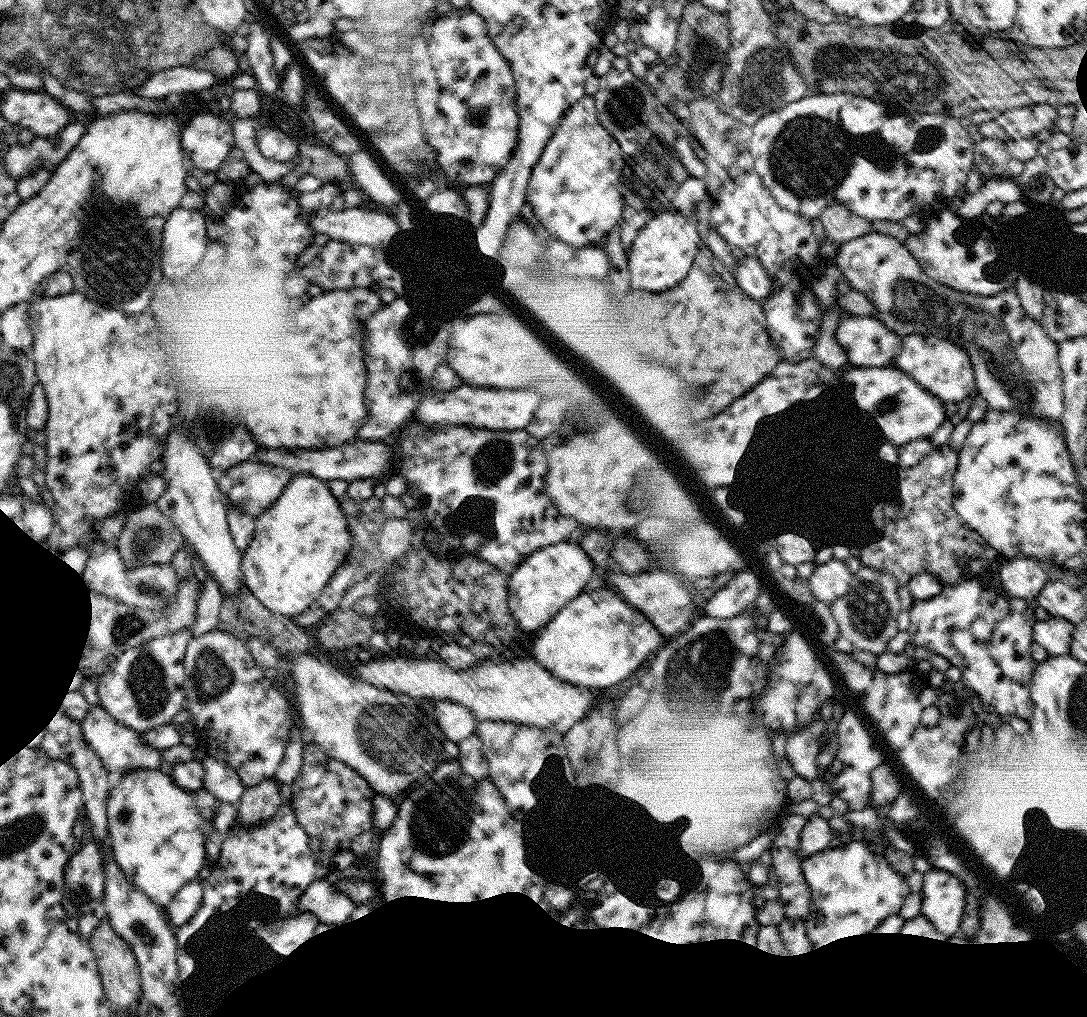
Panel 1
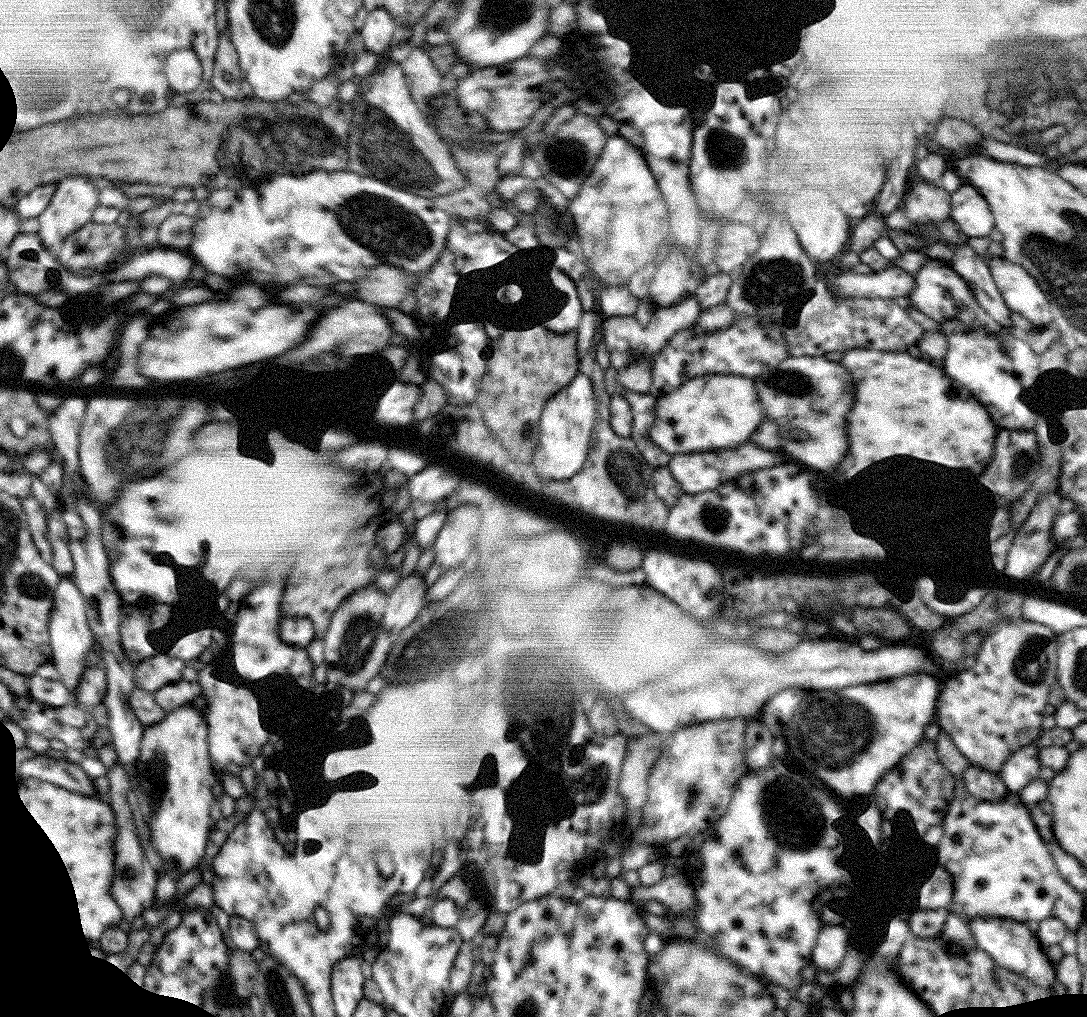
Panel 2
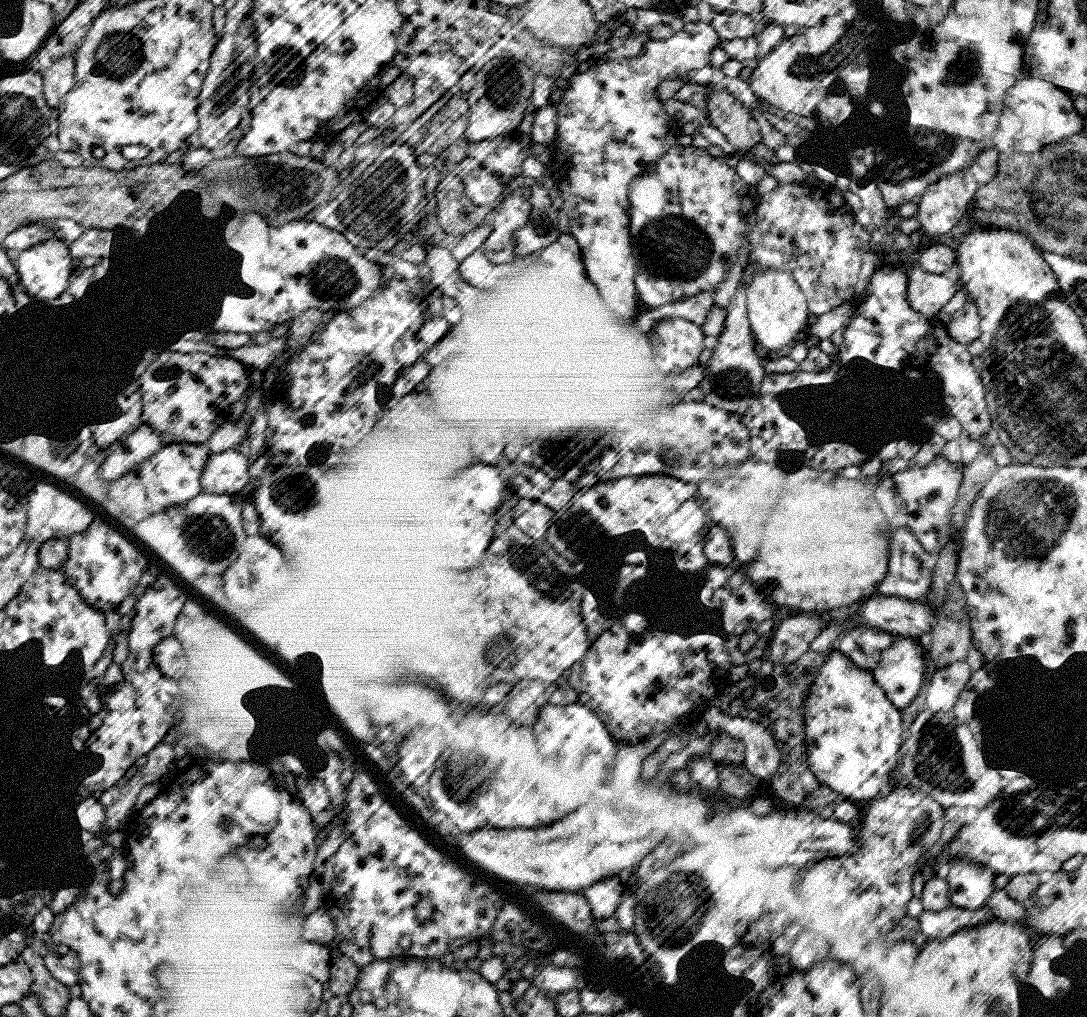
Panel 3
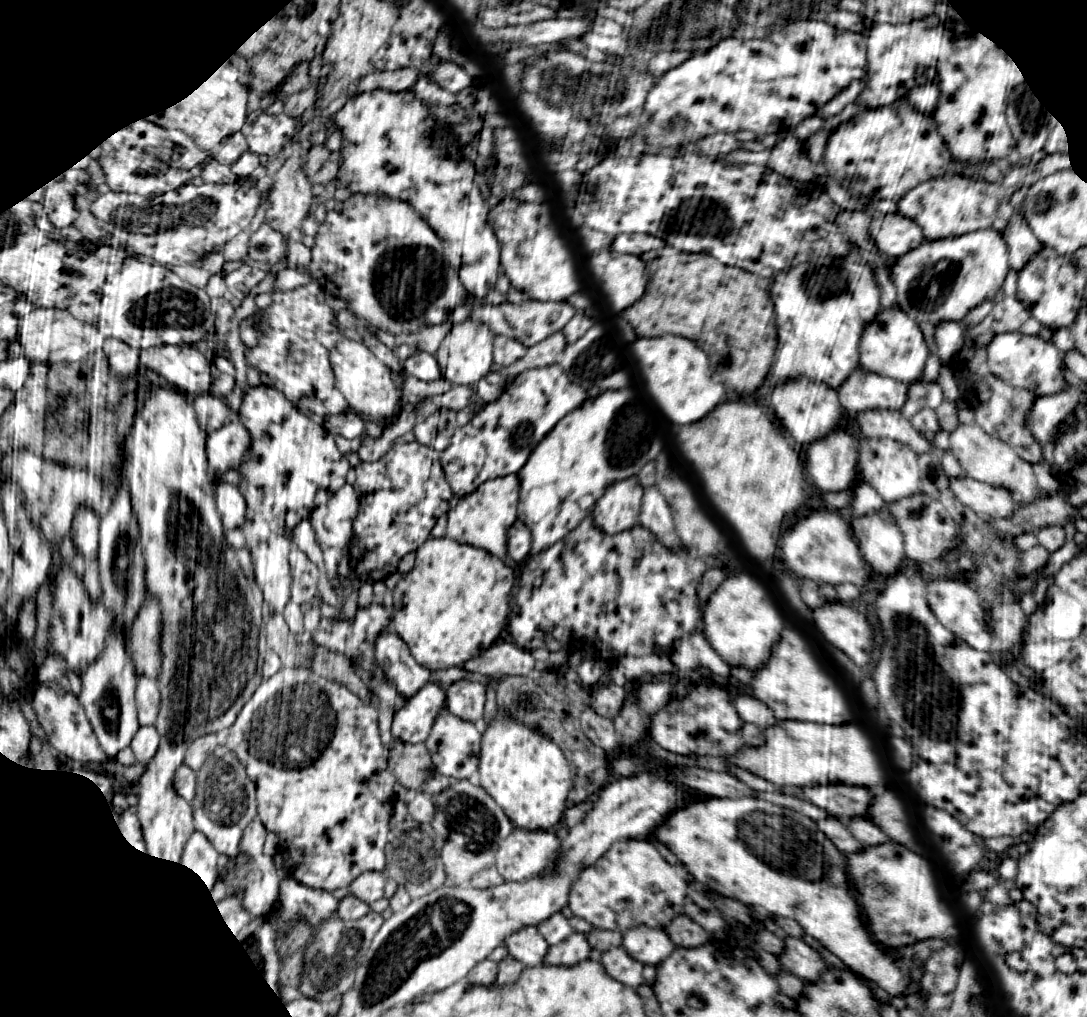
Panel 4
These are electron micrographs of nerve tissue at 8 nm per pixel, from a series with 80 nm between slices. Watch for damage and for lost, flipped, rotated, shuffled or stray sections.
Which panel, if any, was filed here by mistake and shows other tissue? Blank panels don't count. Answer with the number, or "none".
none

